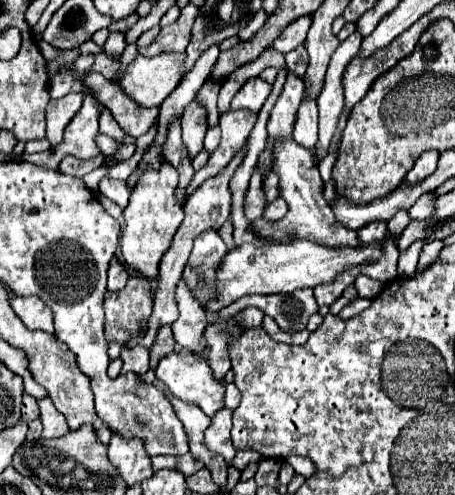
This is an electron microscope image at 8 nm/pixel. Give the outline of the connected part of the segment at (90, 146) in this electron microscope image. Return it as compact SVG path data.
M84 97L80 111L68 123L64 131L64 141L58 147L52 147L48 153L34 153L22 155L24 161L30 161L38 167L56 169L64 155L74 155L78 159L94 159L100 155L96 145L96 133L100 119L100 103L94 97Z

